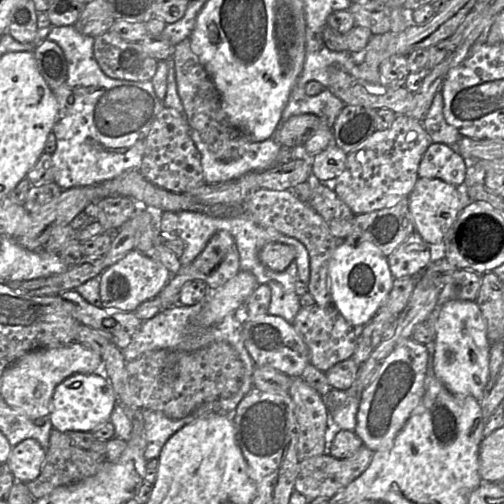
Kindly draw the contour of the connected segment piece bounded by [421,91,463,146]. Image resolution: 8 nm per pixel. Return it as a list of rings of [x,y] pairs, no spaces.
[[[439,91],[434,95],[421,123],[431,142],[452,146],[463,137],[455,127],[446,122],[443,115],[443,96]]]

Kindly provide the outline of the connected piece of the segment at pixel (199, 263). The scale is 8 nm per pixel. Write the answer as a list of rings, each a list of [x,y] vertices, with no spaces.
[[[225,230],[216,232],[208,241],[201,253],[188,265],[181,266],[176,274],[173,274],[162,288],[160,298],[162,310],[178,303],[183,285],[194,279],[206,282],[209,288],[217,288],[225,284],[240,271],[239,254],[233,236]]]

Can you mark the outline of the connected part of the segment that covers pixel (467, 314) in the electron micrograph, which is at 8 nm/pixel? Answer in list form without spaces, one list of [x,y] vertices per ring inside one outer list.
[[[451,300],[439,308],[431,370],[454,395],[473,396],[479,402],[488,383],[490,342],[476,301]]]

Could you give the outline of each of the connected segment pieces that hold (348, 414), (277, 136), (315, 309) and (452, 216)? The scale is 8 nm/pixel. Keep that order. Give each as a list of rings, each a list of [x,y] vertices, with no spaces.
[[[332,387],[329,393],[322,397],[331,414],[330,422],[335,424],[335,428],[354,431],[361,395],[348,395],[346,390]]]
[[[302,114],[289,118],[275,131],[272,139],[282,147],[302,146],[325,124],[313,114]]]
[[[313,304],[301,307],[292,325],[308,348],[310,363],[322,372],[326,372],[338,362],[352,357],[356,349],[356,328],[350,325],[333,305]]]
[[[418,178],[408,200],[415,231],[429,245],[442,245],[462,210],[457,188],[437,178]]]

